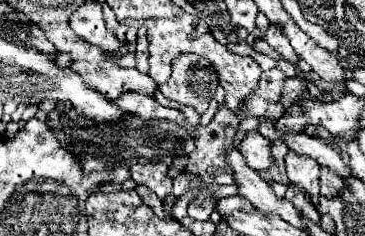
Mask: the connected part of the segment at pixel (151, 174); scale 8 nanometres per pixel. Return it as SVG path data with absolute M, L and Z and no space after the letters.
M149 162L149 164L135 164L131 168L133 172L133 180L137 184L143 184L143 186L151 186L155 188L155 194L159 198L165 198L167 194L171 194L171 188L173 188L173 180L167 176L167 166L163 162Z

